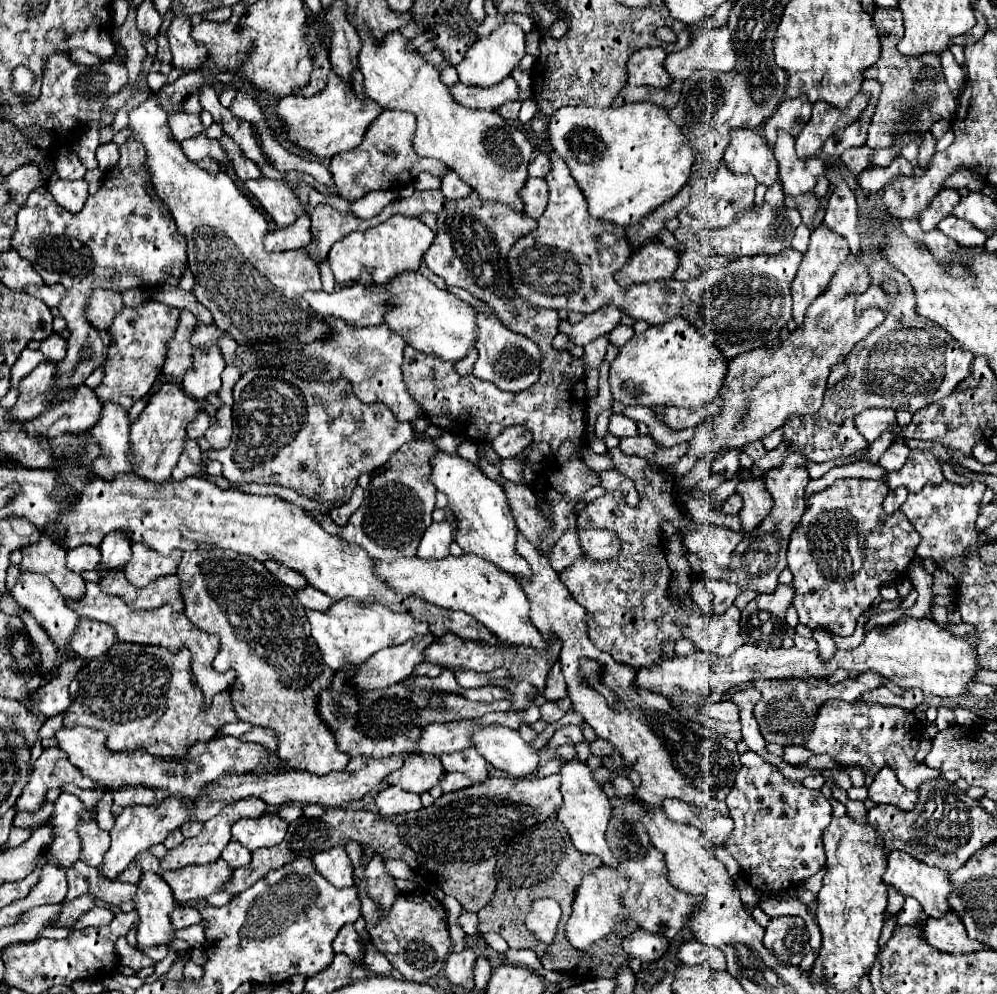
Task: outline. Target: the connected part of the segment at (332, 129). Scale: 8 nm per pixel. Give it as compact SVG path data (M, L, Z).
M331 73L325 91L313 97L283 97L275 105L275 113L283 121L283 131L293 145L321 159L331 159L337 153L351 151L363 141L367 127L381 113L381 107L377 107L371 99L361 101L349 83L341 81L335 73Z

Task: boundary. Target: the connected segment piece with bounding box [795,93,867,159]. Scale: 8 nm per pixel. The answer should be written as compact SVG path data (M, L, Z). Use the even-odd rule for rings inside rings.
M859 93L853 97L853 101L845 109L833 109L833 105L825 105L825 101L819 101L813 105L813 115L805 129L799 133L795 141L797 157L813 157L821 151L827 137L831 137L837 129L845 129L867 107L867 97Z

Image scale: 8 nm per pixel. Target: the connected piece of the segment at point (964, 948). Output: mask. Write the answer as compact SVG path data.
M947 913L939 919L927 919L925 923L915 923L915 927L921 931L923 939L939 949L941 953L961 955L981 949L979 941L973 941L967 937L967 931L961 923L961 919L955 913Z

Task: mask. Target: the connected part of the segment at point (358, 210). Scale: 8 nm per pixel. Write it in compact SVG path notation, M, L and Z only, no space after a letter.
M373 191L373 193L365 195L363 199L353 201L353 205L349 205L349 209L353 215L367 219L367 217L375 217L387 203L391 203L395 199L397 199L395 191Z

